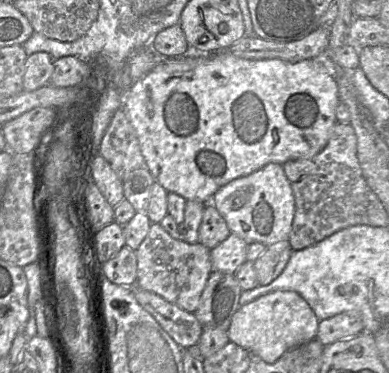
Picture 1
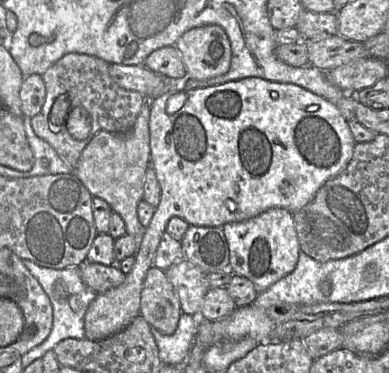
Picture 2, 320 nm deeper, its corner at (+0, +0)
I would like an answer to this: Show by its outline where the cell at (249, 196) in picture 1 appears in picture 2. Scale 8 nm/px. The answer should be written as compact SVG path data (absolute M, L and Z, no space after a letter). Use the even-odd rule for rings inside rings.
M271 208L249 220L226 223L223 231L228 242L230 266L234 275L252 281L258 293L265 291L296 268L300 245L294 216L289 210Z

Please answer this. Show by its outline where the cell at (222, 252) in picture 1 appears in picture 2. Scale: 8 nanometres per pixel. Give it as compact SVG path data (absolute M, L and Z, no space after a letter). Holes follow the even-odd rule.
M187 259L176 262L165 272L177 293L182 313L199 317L209 290L208 275Z

